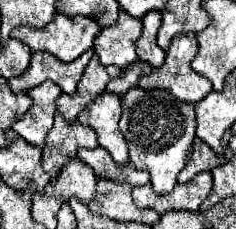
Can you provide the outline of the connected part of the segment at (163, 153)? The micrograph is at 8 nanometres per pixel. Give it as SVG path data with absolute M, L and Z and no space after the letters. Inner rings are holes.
M137 86L121 96L121 108L123 114L119 128L127 140L133 166L151 174L155 192L171 192L177 184L179 172L185 168L191 156L191 144L195 140L197 124L193 104L175 100L175 96L163 90L143 90Z

